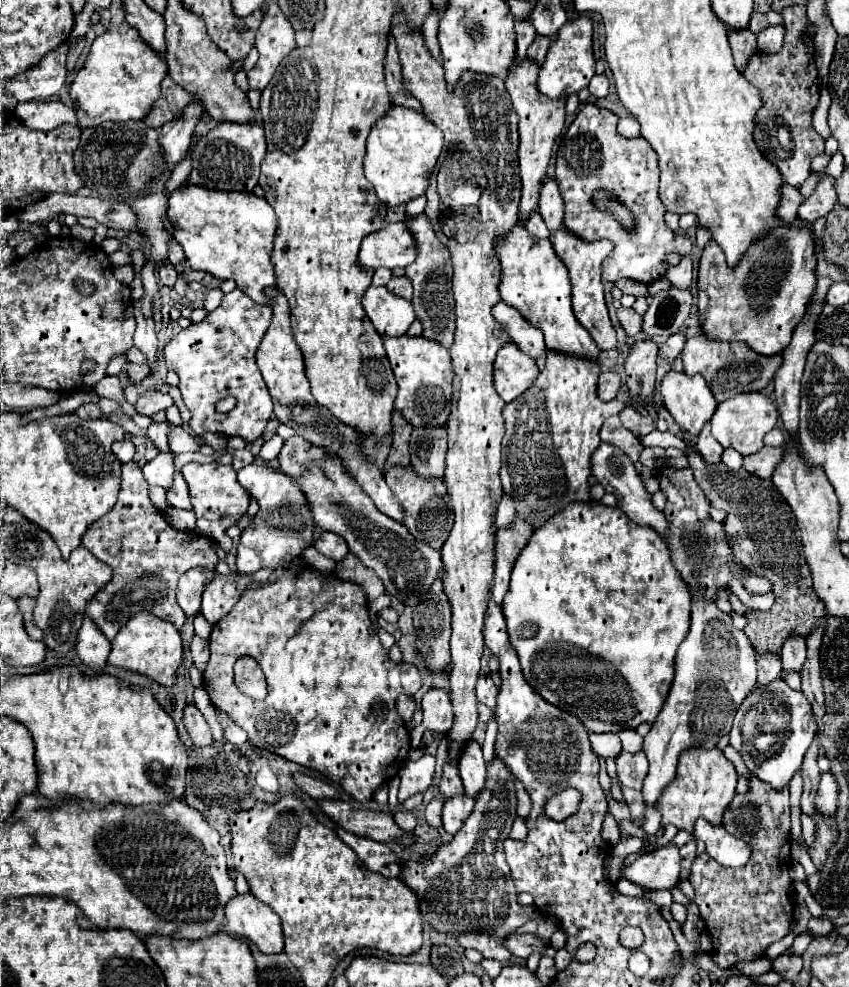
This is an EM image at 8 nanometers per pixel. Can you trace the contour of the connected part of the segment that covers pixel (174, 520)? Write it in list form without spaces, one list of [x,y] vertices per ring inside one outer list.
[[[167,508],[165,511],[168,522],[178,528],[178,530],[194,531],[196,517],[192,510],[184,510],[178,508]]]

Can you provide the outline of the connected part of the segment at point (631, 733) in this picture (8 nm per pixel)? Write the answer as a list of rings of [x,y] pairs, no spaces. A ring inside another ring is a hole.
[[[622,730],[618,732],[618,738],[622,742],[624,752],[640,752],[642,750],[642,736],[636,730]]]

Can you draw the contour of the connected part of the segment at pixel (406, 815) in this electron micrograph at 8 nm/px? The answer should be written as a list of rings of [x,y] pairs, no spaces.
[[[398,810],[398,812],[394,812],[394,818],[396,818],[396,824],[398,824],[402,830],[414,830],[414,828],[416,828],[416,816],[414,816],[412,812]]]

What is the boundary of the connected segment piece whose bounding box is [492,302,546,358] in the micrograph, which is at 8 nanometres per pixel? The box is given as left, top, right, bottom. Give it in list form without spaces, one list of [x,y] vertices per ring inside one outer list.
[[[498,302],[492,308],[492,316],[500,324],[504,324],[512,342],[516,342],[528,356],[540,358],[540,356],[546,354],[546,344],[544,344],[542,330],[532,326],[532,322],[528,322],[518,310],[514,310],[512,306],[506,306],[504,302]]]

